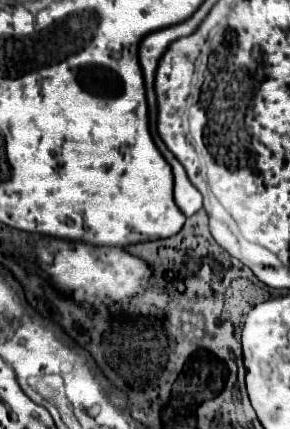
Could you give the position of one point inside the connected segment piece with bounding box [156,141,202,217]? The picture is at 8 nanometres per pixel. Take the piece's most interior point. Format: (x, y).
(187, 197)

